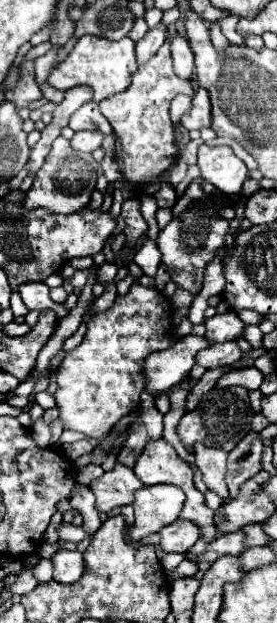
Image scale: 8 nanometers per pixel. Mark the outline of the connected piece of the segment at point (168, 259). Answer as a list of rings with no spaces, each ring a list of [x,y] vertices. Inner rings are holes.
[[[194,181],[184,197],[172,207],[172,221],[160,231],[156,245],[162,253],[162,263],[168,271],[190,271],[196,273],[196,281],[202,281],[208,261],[214,257],[214,251],[224,247],[224,237],[228,233],[228,221],[218,215],[218,199],[202,191],[200,181]]]

